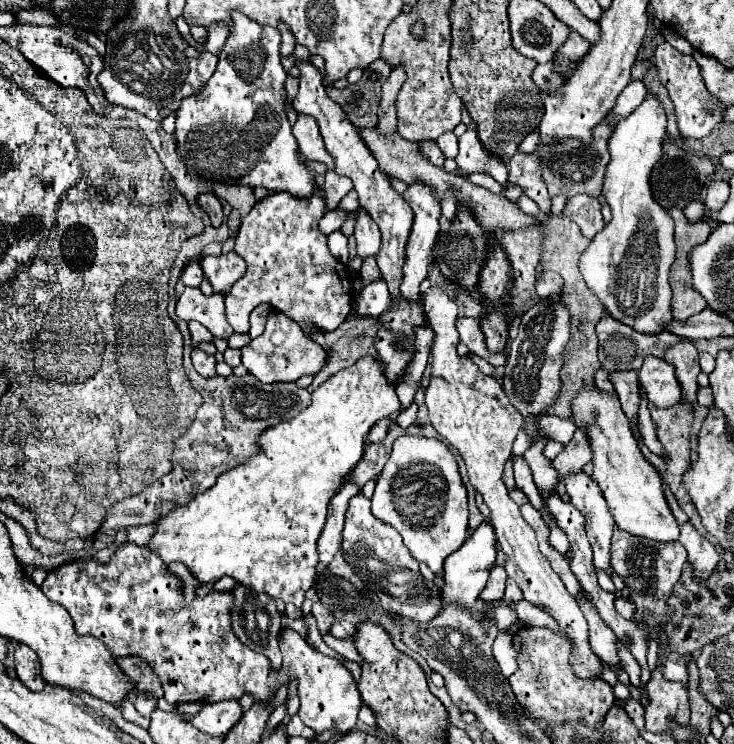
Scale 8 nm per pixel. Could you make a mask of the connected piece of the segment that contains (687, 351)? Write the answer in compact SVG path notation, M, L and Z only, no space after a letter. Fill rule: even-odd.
M692 342L678 344L676 348L670 348L666 352L664 360L668 360L668 364L672 364L676 368L676 378L678 378L680 388L682 388L682 402L694 404L696 402L696 390L698 390L696 378L700 374L696 346Z

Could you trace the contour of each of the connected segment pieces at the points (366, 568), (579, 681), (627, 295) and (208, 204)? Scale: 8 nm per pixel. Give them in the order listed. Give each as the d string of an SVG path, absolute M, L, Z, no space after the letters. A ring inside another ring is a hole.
M354 496L350 500L342 534L344 534L342 538L344 560L352 566L362 584L380 600L384 608L402 618L424 624L440 614L442 610L440 584L422 578L422 574L418 572L418 562L402 544L400 534L372 514L368 498Z
M522 628L514 636L518 652L518 670L508 678L520 706L534 718L548 726L566 722L584 722L588 728L602 724L616 698L612 686L602 678L578 678L572 664L572 646L566 638L550 632L548 628Z
M650 94L646 100L624 120L618 122L616 132L610 140L610 164L604 178L602 194L606 202L612 208L612 220L604 226L604 230L594 236L592 244L586 248L586 252L580 258L580 272L588 284L588 288L600 298L606 312L628 324L630 328L642 332L642 334L660 334L666 330L666 326L674 320L672 306L670 306L670 284L668 284L668 270L674 260L674 224L672 218L656 200L652 200L648 176L654 164L662 156L662 140L666 134L666 116L662 104L652 98Z
M204 194L204 196L200 196L200 204L204 204L204 208L206 208L206 212L210 214L214 226L220 224L220 221L223 222L223 207L216 196Z

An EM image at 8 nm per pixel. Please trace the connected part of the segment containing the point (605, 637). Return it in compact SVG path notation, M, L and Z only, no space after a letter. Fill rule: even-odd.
M582 590L580 596L576 596L576 602L580 610L584 612L584 618L588 620L588 634L590 634L590 648L594 654L598 654L606 664L620 668L620 658L616 654L616 634L604 624L600 614L596 612L594 604L590 602L588 594Z

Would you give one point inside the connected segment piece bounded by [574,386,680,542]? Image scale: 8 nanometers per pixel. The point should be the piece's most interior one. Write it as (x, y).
(632, 487)

